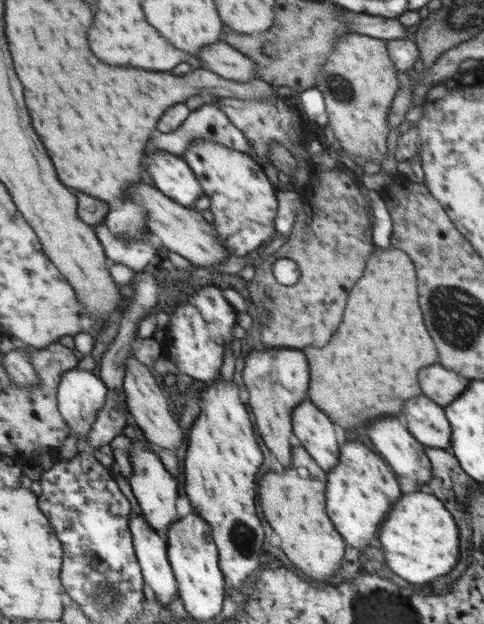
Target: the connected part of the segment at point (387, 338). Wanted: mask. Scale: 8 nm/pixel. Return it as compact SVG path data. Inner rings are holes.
M392 245L386 248L376 247L365 260L365 271L354 284L354 292L350 292L350 300L346 300L346 316L342 316L342 324L338 326L330 342L322 348L304 348L306 356L311 355L307 358L310 364L307 398L312 404L318 404L318 408L322 408L322 412L326 412L326 416L330 416L342 428L362 426L362 422L368 422L370 416L378 416L378 412L398 414L404 400L420 394L416 382L416 370L434 364L438 354L422 324L416 292L417 278L409 256L402 252L402 249Z

